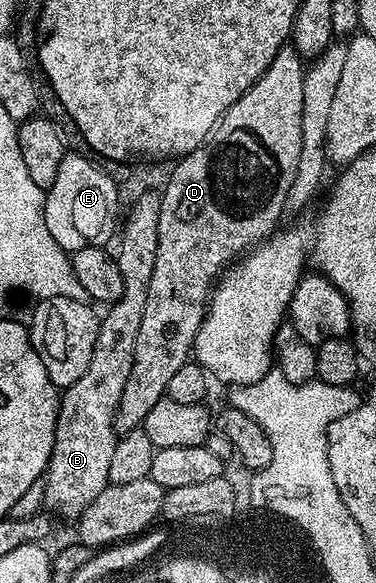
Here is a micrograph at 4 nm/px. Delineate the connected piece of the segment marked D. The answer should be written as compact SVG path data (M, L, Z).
M293 46L281 48L276 54L276 58L272 60L272 66L268 66L266 73L223 114L221 120L218 121L217 135L207 139L206 143L200 145L195 152L189 152L187 156L181 157L175 163L178 165L175 166L174 173L171 174L166 188L163 187L161 189L162 205L158 215L156 266L152 270L152 278L148 282L148 302L144 302L144 318L140 318L140 334L136 334L136 354L132 362L132 374L128 374L128 382L124 382L124 394L120 394L120 402L114 411L114 429L118 433L125 434L145 425L148 410L152 410L152 406L156 406L156 402L164 399L168 390L169 380L176 375L176 370L180 370L180 366L184 366L191 359L194 350L194 339L200 330L202 319L206 316L206 305L209 301L210 293L223 269L239 254L245 253L247 250L261 244L279 227L278 219L284 216L288 189L292 187L292 178L296 178L296 166L300 163L300 114L304 114L305 77L303 57L299 56L298 51Z

